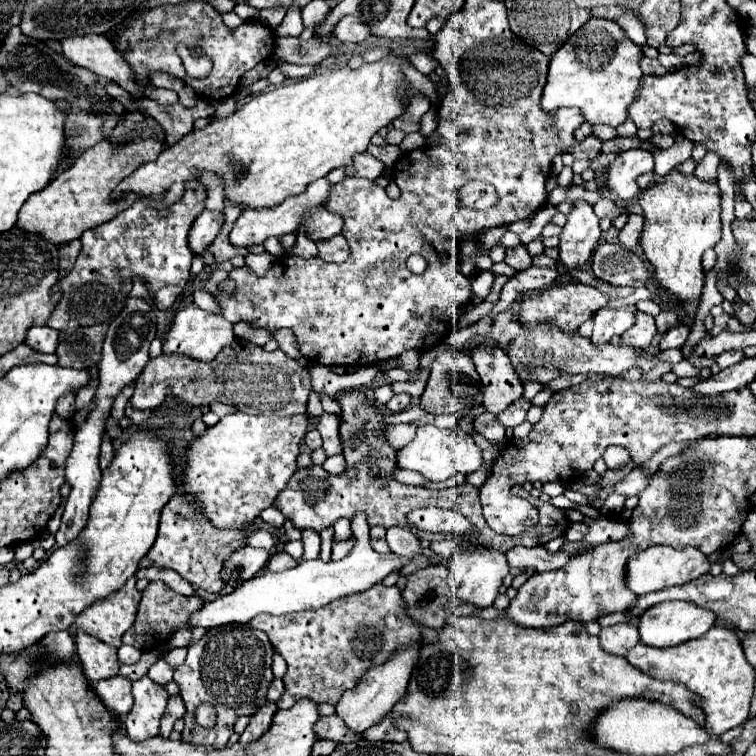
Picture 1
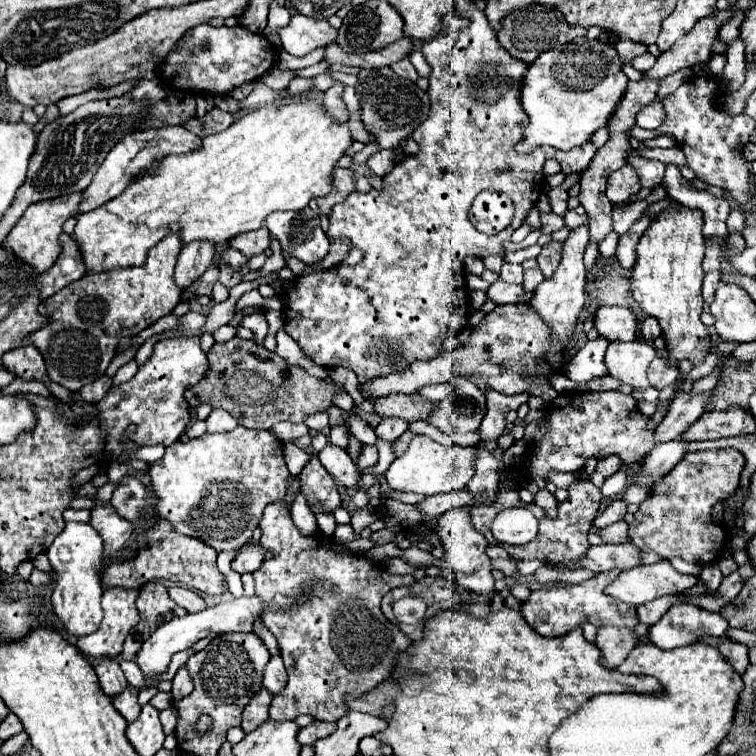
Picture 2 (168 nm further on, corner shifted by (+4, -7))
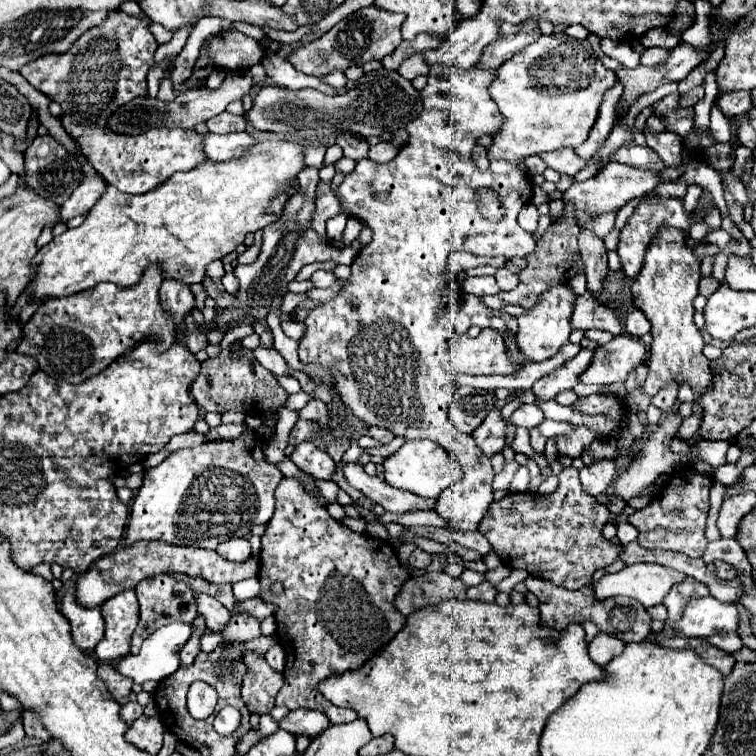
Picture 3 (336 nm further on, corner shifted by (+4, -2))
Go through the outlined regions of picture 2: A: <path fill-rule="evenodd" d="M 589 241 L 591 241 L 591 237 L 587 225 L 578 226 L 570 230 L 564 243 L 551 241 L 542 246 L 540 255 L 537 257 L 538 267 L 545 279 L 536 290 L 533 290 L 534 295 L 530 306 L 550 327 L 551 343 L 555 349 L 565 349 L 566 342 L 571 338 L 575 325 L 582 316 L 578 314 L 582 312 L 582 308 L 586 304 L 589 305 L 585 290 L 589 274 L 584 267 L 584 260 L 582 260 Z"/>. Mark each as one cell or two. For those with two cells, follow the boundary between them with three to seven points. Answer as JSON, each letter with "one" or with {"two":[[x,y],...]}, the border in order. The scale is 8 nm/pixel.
{"A":{"two":[[563,243],[555,270],[545,279]]}}

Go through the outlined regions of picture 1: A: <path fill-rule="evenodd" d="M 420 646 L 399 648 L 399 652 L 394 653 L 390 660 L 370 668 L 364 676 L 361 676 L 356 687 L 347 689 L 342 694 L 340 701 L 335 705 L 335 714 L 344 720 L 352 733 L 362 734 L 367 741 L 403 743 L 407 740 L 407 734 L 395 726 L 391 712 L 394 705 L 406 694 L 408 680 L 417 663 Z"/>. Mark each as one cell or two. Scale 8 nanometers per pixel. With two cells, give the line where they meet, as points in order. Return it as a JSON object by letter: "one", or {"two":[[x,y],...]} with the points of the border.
{"A":{"two":[[390,714],[366,728],[362,733]]}}

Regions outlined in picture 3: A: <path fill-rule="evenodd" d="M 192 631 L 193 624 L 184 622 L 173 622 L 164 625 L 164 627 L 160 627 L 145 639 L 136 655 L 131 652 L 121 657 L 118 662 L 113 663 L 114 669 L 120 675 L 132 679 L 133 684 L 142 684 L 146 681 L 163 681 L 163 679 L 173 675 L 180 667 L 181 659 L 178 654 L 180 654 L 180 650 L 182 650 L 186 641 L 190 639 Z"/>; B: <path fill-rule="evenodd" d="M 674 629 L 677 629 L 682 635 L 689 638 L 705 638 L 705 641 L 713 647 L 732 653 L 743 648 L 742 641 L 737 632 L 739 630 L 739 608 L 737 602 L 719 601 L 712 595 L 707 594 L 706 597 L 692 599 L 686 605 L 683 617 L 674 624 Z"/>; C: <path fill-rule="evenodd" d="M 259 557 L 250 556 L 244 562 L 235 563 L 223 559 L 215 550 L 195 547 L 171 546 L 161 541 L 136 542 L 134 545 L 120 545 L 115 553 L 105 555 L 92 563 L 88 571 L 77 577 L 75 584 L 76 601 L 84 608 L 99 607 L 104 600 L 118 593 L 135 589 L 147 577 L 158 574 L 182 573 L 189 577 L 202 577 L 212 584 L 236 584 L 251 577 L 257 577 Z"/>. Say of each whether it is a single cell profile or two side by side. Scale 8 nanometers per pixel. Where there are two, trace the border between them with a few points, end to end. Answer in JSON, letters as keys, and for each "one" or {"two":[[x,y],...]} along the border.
{"A":"one","B":{"two":[[736,634],[715,633],[705,638]]},"C":"one"}

